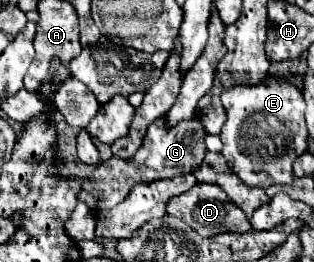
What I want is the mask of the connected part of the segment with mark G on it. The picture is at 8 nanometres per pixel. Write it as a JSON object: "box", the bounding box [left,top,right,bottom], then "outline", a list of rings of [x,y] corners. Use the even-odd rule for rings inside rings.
{"box":[78,118,206,210],"outline":[[[194,118],[192,122],[182,122],[176,126],[176,130],[164,130],[164,120],[156,120],[148,126],[148,132],[144,136],[142,146],[130,159],[122,159],[112,156],[110,160],[104,160],[96,166],[90,178],[82,182],[82,188],[78,192],[78,200],[86,202],[92,210],[104,210],[120,204],[130,188],[138,182],[154,182],[154,180],[166,180],[174,176],[188,174],[192,168],[200,166],[206,146],[204,146],[204,128],[200,126],[200,120]]]}

